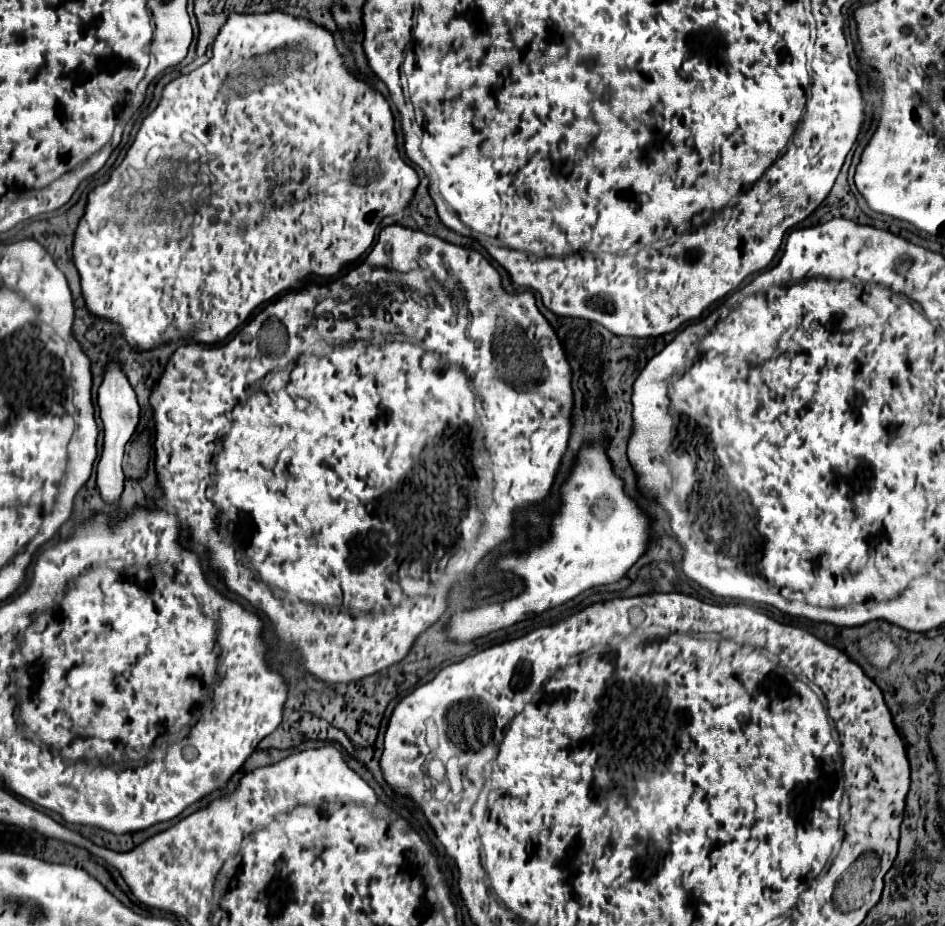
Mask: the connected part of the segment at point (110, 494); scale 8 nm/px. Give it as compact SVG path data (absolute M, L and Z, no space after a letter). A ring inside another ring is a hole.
M120 368L106 370L104 382L98 392L98 406L100 406L100 418L104 422L104 450L102 450L102 458L98 462L98 488L100 488L102 498L108 504L118 506L122 486L124 486L124 472L122 472L124 446L130 440L130 436L134 434L134 430L138 426L138 418L140 418L140 406L138 406L136 394L134 394L128 378L124 376L124 372L120 372Z

